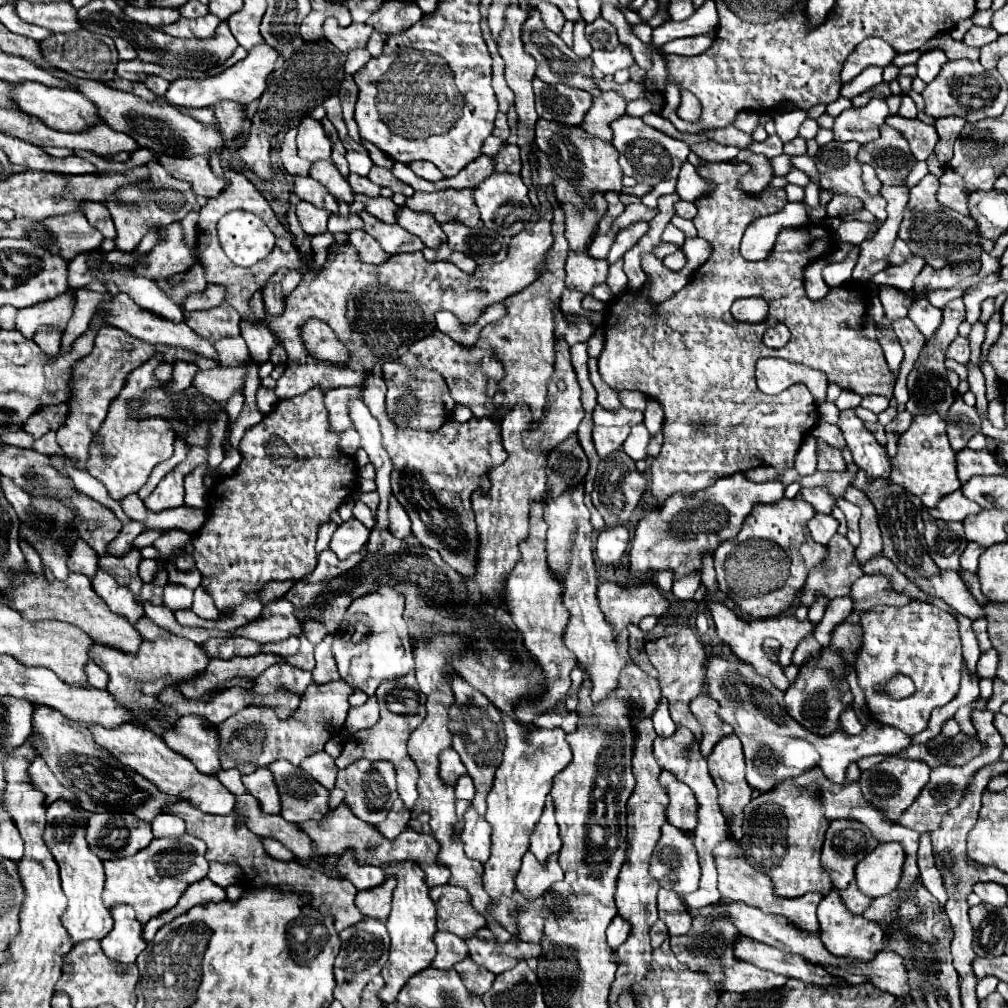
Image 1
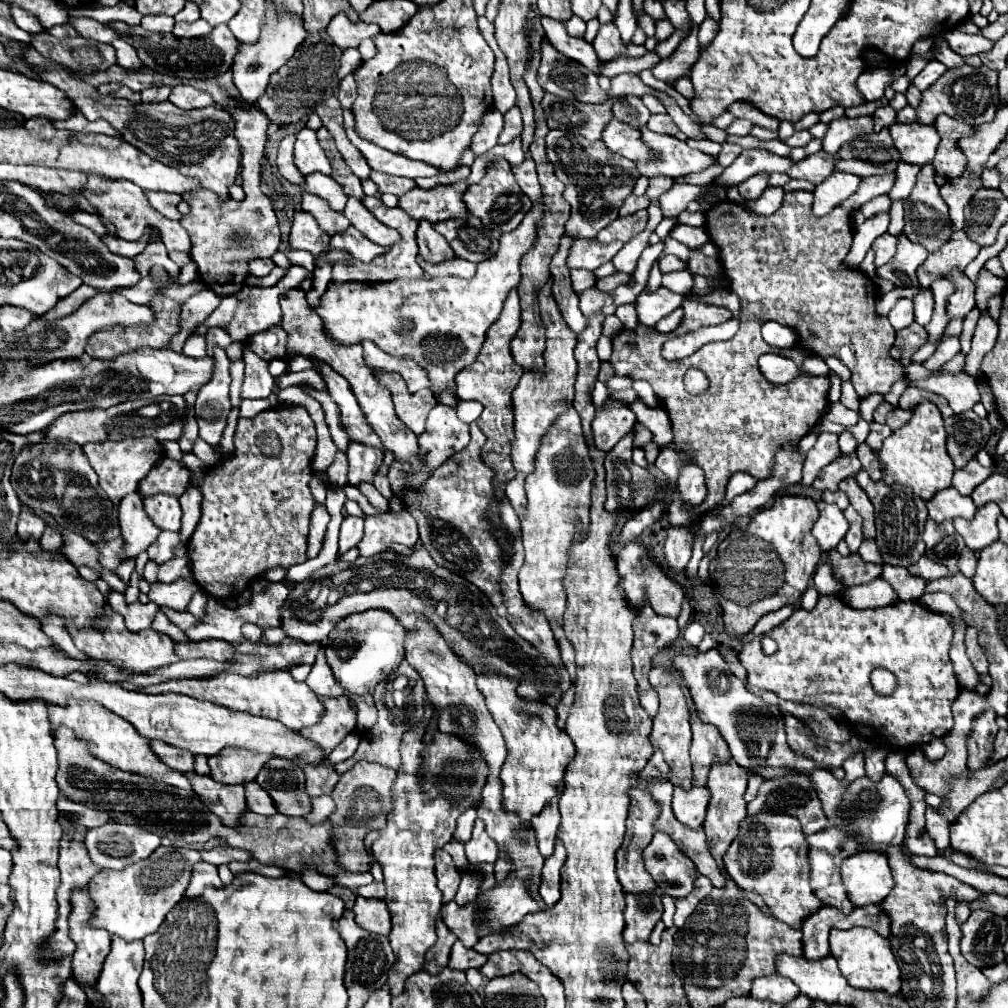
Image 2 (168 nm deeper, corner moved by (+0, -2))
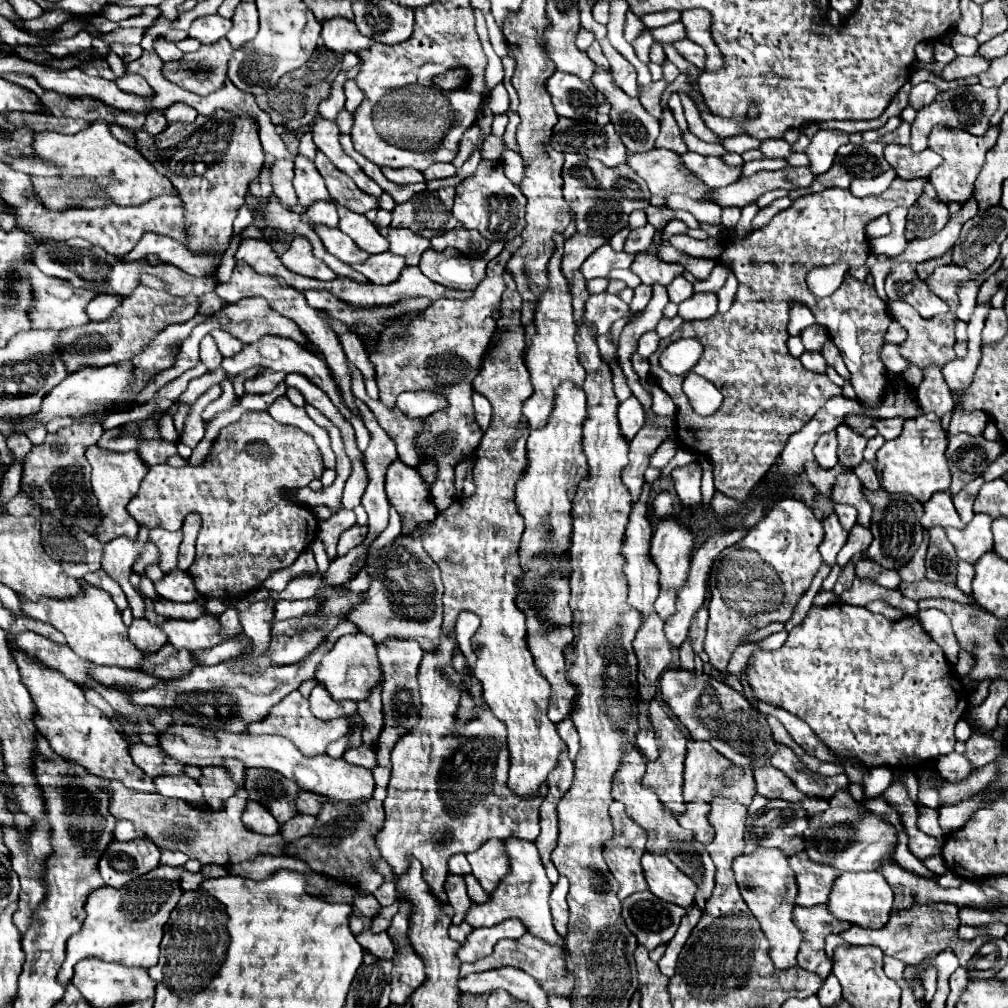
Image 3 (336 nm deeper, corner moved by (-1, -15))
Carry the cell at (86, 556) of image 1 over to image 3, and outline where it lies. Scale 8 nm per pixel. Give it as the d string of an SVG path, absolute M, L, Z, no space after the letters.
M145 618L133 620L133 624L129 626L129 640L141 652L147 652L147 654L161 650L167 644L167 636L163 636L163 632L159 632L157 624L149 624Z

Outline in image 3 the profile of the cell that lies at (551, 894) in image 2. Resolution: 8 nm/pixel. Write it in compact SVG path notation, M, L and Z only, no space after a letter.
M561 876L557 886L553 888L551 900L549 900L551 912L553 912L553 926L555 926L555 930L561 938L567 936L567 922L569 922L569 906L567 906L567 900L565 900L567 890L569 890L569 882L567 882L567 878Z

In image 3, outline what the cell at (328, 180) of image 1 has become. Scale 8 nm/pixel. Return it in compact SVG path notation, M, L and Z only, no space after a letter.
M319 202L319 204L313 204L311 208L307 208L307 218L311 224L325 224L329 228L337 228L337 208L335 208L335 202Z

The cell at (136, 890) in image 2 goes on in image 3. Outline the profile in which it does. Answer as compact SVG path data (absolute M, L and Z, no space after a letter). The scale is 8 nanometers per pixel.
M159 866L145 876L131 880L123 888L103 886L91 892L85 904L87 918L83 928L67 940L67 958L59 970L59 982L67 986L73 980L75 964L83 958L101 958L105 962L117 962L123 966L155 966L159 960L163 926L183 894L183 890L179 890L179 876L183 872L185 868Z

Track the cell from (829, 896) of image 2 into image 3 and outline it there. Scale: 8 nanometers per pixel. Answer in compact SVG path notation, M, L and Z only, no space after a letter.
M825 904L811 908L797 906L793 910L793 920L803 934L803 944L797 954L797 964L817 974L821 980L825 980L831 972L831 960L825 956L825 948L823 948L825 936L841 934L847 928L851 928L851 924L843 924L843 920L835 920L827 912Z

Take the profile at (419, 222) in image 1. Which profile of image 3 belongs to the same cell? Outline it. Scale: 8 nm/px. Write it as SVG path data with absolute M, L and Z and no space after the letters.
M493 242L481 256L469 258L463 256L455 248L447 248L443 252L427 250L421 256L419 270L427 274L433 282L455 288L455 290L475 290L477 284L485 278L487 262L501 254L505 242Z

